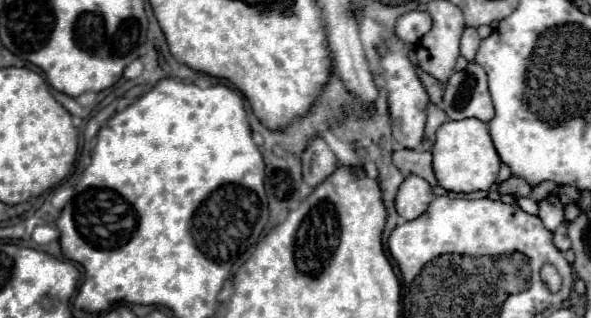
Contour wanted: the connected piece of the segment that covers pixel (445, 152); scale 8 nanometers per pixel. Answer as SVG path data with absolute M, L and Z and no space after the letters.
M479 119L447 121L437 129L437 141L433 145L433 169L437 183L453 193L487 191L499 173L501 161L489 137L489 127Z

